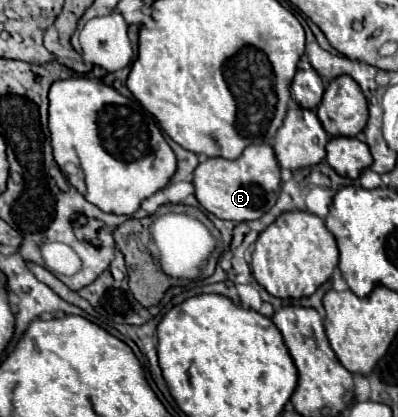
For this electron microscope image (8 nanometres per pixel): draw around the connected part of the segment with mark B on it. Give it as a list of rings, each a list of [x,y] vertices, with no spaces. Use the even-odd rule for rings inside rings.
[[[270,144],[248,146],[238,160],[208,158],[194,170],[194,188],[198,202],[216,218],[232,222],[250,222],[266,214],[278,200],[280,166]]]

